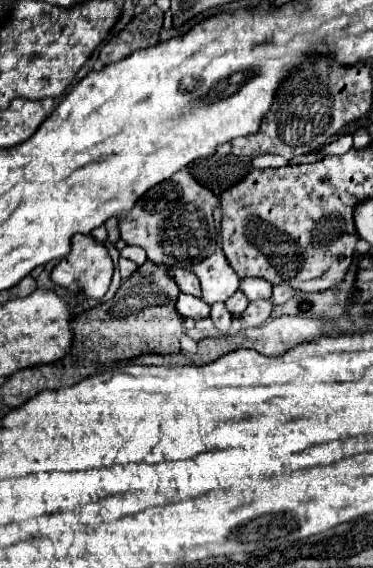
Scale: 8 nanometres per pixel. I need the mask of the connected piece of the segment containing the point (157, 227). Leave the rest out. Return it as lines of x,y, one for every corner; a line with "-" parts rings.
187,169
177,171
163,185
155,185
137,201
129,215
119,219
121,239
127,245
145,249
147,259
171,267
191,267
197,261
209,257
215,251
215,227
213,211
221,207
219,199
199,185

